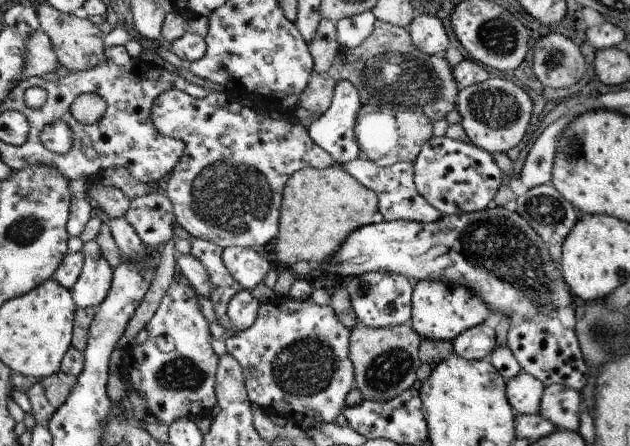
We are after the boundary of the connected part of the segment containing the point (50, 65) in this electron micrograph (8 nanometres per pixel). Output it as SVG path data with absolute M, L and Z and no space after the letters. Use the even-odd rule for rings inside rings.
M41 28L37 29L27 41L22 79L41 77L53 72L59 65L51 38Z

